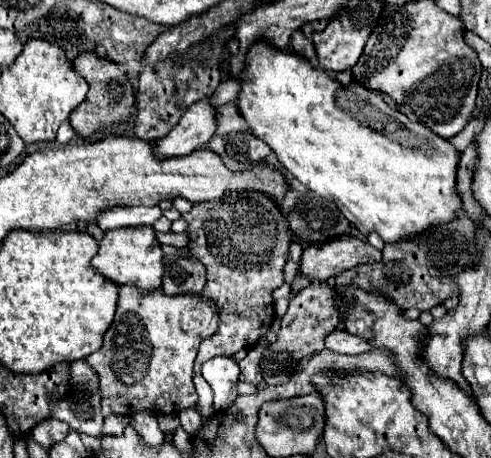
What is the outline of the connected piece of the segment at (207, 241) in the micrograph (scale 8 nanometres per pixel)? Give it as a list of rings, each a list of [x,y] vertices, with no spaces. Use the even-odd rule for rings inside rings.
[[[227,192],[221,200],[199,202],[191,212],[183,214],[189,222],[189,236],[197,236],[191,240],[191,254],[199,258],[207,268],[207,284],[203,288],[203,296],[211,298],[219,310],[219,330],[201,344],[195,366],[201,366],[205,360],[213,356],[233,356],[243,348],[255,346],[271,328],[271,320],[275,314],[273,308],[273,290],[277,290],[283,280],[283,266],[289,254],[289,234],[287,234],[287,218],[281,210],[259,192]]]

